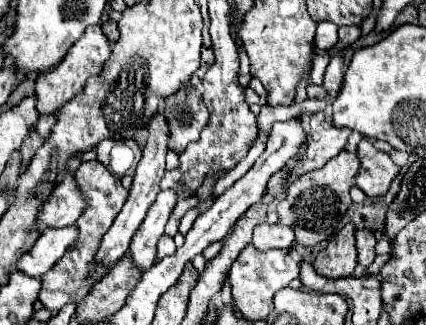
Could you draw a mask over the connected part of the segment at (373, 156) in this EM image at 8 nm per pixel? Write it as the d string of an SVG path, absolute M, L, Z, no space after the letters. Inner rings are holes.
M368 138L358 144L360 172L356 176L356 184L364 190L366 196L384 196L390 190L392 180L398 176L400 166L392 162L392 158L378 150Z

